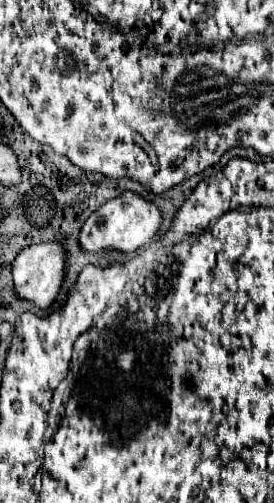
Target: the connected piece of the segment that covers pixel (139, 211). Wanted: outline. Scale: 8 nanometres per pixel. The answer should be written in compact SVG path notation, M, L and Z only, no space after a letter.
M122 193L120 197L106 201L86 219L84 227L80 229L78 241L86 253L100 253L108 249L120 253L134 253L138 247L154 241L158 227L160 227L160 209L154 203L134 193Z

